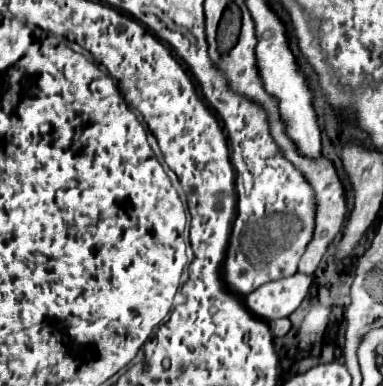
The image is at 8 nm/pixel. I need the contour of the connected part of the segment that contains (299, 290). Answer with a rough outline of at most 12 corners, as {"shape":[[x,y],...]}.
{"shape":[[294,274],[244,298],[262,320],[290,316],[312,278]]}

